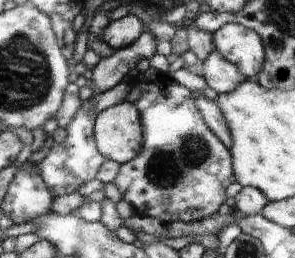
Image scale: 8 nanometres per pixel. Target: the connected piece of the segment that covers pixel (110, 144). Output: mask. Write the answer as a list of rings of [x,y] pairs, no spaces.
[[[122,101],[98,113],[93,124],[98,150],[119,165],[132,160],[141,150],[143,128],[138,109]]]

